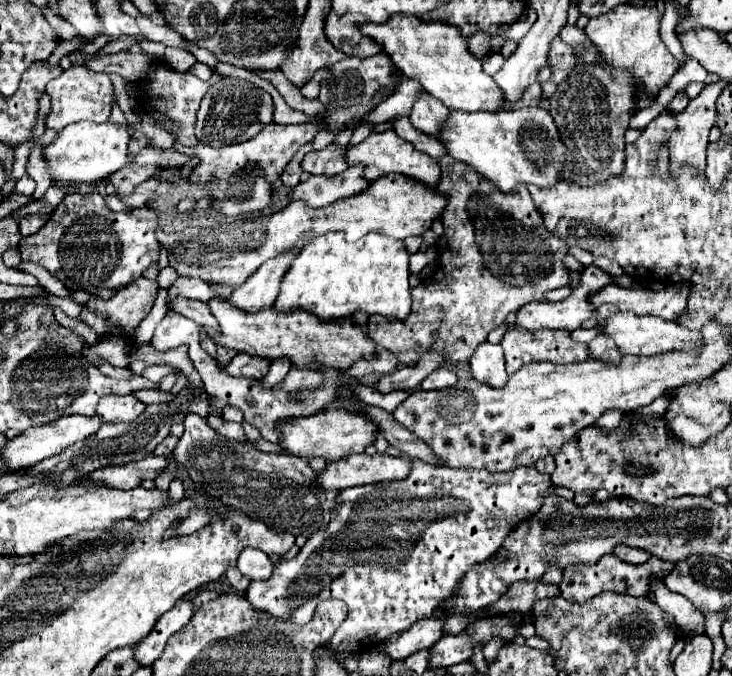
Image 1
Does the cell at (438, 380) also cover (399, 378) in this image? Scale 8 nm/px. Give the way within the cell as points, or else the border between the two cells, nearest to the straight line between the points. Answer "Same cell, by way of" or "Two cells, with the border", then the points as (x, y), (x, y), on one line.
Two cells, with the border (419, 388), (422, 381), (430, 373), (435, 372), (441, 366), (447, 365)

